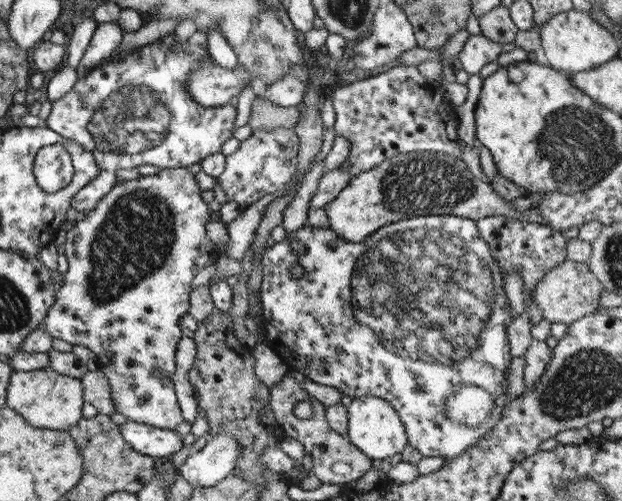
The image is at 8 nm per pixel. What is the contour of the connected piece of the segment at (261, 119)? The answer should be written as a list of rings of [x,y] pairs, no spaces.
[[[256,96],[252,101],[251,113],[247,124],[252,131],[274,129],[292,129],[298,121],[298,107],[282,108]]]

